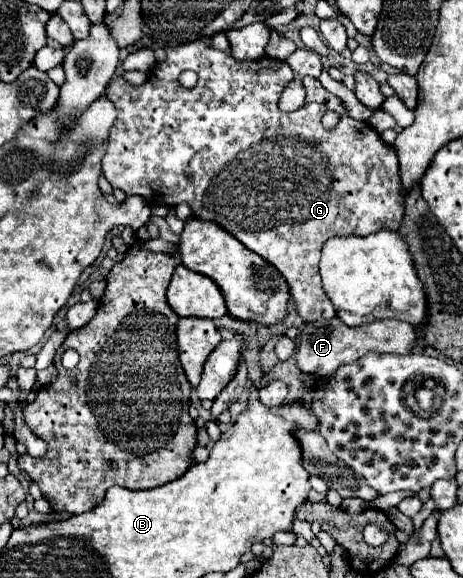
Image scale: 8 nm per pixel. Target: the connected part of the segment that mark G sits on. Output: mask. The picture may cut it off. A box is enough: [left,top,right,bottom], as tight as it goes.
[103,38,405,322]

